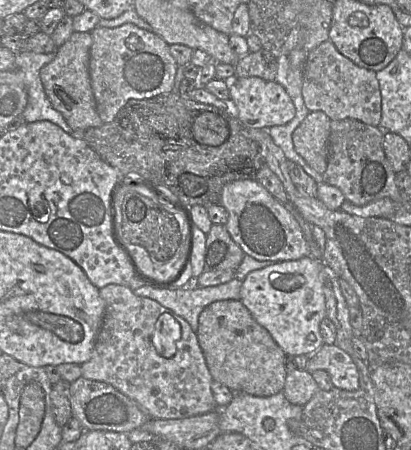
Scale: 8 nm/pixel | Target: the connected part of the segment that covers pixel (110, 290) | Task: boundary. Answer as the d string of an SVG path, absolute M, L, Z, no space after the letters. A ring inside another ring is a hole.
M109 284L99 289L99 294L105 302L104 316L95 341L92 356L87 362L80 365L82 377L111 385L128 398L135 401L150 419L183 419L215 411L217 404L211 390L213 378L206 365L206 360L198 343L196 333L192 331L188 322L173 311L160 305L158 302L150 298L135 295L128 286Z

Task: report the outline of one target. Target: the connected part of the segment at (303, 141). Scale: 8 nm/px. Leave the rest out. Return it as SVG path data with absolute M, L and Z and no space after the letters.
M310 112L292 134L295 151L320 175L328 163L330 122L324 112Z

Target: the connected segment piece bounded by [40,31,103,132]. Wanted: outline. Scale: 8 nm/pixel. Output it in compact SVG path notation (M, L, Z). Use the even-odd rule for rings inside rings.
M73 32L70 38L56 49L55 58L40 70L40 78L52 106L59 111L75 132L99 127L102 120L97 113L89 73L91 32Z

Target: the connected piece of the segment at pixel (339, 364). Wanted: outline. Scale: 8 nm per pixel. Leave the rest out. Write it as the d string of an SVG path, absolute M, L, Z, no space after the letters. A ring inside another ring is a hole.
M323 344L307 364L306 371L326 371L334 387L355 391L359 388L359 373L352 358L335 344Z

